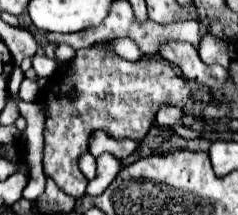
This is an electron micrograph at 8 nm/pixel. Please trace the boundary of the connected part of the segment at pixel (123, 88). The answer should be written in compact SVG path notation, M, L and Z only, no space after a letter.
M107 42L77 50L75 58L55 70L37 100L45 110L45 150L43 170L69 196L81 198L85 194L87 178L79 170L79 156L89 148L89 138L95 130L103 130L115 140L131 138L141 142L151 130L153 118L161 106L177 106L193 110L195 94L187 80L173 64L161 56L129 62L107 50Z

